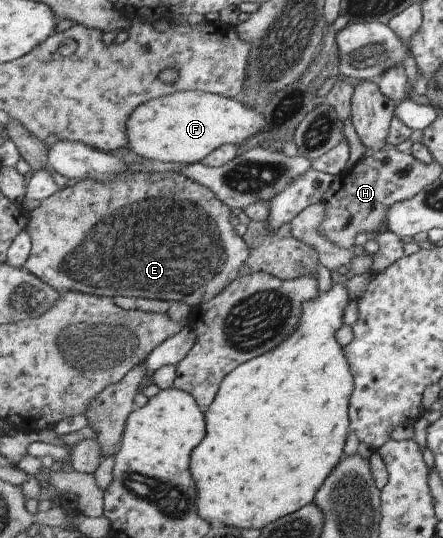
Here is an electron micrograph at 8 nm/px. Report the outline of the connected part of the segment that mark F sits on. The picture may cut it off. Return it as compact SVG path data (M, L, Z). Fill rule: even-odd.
M181 91L158 97L140 106L126 123L128 153L154 161L183 165L201 162L219 147L240 145L266 127L263 110L246 107L237 99L203 91Z

